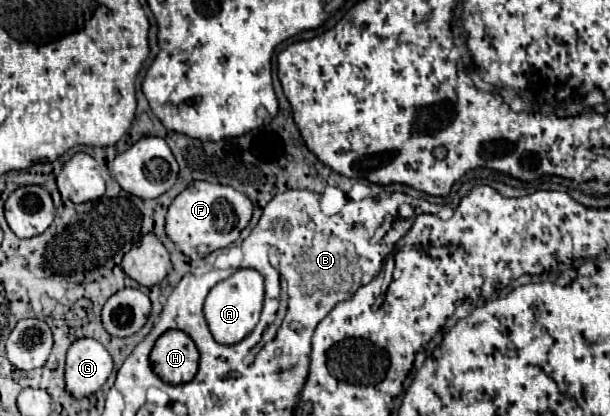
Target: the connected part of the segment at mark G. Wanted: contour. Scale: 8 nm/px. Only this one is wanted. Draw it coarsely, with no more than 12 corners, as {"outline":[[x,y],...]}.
{"outline":[[94,338],[66,354],[66,390],[94,394],[112,372],[112,356]]}

